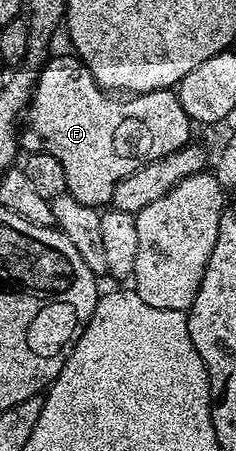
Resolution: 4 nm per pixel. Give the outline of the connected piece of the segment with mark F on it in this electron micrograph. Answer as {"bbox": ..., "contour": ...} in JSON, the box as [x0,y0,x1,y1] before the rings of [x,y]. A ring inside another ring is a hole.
{"bbox":[20,55,192,209],"contour":[[[69,55],[47,59],[38,73],[38,81],[34,83],[34,92],[30,95],[28,111],[24,116],[20,144],[27,153],[47,152],[60,158],[68,195],[76,198],[76,202],[84,202],[84,206],[101,209],[111,203],[116,184],[122,179],[128,178],[142,165],[179,152],[191,143],[192,121],[188,114],[184,114],[177,91],[161,88],[119,98],[98,85],[83,60],[79,60],[77,55]]]}

